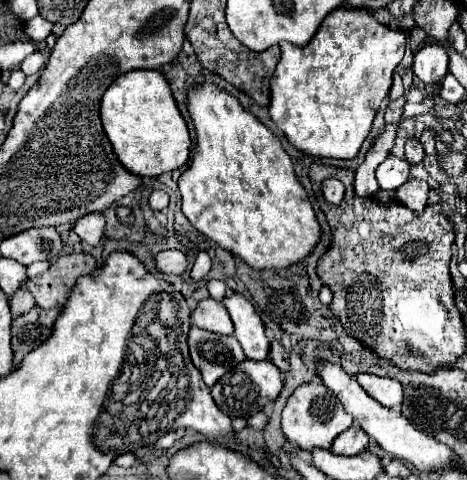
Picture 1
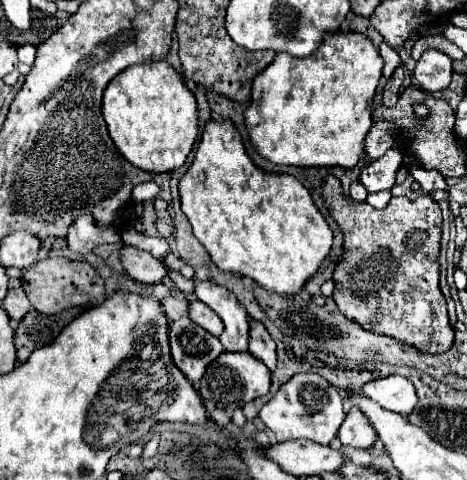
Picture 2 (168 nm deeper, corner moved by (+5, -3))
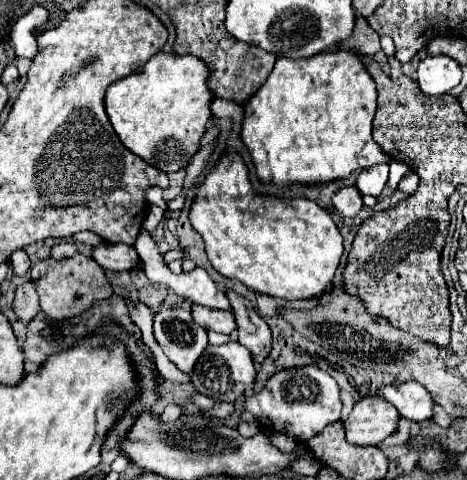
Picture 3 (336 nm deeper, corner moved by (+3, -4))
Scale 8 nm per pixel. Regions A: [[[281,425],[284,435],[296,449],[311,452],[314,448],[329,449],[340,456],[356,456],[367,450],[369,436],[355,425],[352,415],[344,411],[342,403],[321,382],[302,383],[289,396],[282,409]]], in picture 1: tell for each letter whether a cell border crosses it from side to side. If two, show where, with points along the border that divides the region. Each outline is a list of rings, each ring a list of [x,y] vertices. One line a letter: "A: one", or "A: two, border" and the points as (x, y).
A: two, border (354, 425), (342, 431), (333, 440), (329, 448)

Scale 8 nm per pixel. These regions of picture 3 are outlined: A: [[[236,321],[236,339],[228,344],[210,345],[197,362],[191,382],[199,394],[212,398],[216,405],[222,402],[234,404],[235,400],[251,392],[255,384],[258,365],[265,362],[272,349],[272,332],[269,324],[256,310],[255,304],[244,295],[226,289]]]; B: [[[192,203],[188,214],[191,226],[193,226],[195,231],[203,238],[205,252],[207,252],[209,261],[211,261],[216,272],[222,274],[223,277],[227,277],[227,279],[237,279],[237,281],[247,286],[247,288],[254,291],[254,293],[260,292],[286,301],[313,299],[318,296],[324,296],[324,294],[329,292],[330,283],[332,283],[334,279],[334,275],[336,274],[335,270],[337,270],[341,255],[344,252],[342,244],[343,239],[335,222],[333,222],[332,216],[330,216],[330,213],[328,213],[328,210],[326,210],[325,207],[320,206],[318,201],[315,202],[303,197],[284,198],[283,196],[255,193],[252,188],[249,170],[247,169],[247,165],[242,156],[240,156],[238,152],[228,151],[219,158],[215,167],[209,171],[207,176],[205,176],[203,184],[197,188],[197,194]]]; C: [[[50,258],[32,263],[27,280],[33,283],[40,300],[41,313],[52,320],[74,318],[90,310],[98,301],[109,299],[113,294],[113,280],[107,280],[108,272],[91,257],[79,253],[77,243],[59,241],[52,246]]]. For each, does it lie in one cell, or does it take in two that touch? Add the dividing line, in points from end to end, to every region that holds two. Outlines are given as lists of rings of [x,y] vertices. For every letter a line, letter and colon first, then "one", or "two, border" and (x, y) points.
A: two, border (236, 338), (248, 349), (257, 365)
B: one
C: two, border (78, 253), (61, 259), (50, 257)

